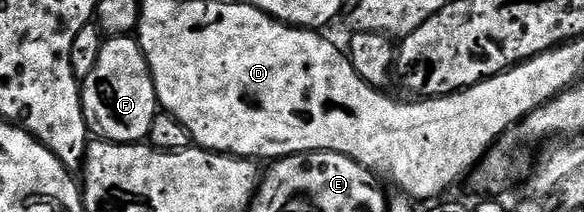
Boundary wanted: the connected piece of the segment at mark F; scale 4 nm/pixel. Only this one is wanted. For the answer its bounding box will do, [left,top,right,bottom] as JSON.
[81,35,160,144]

